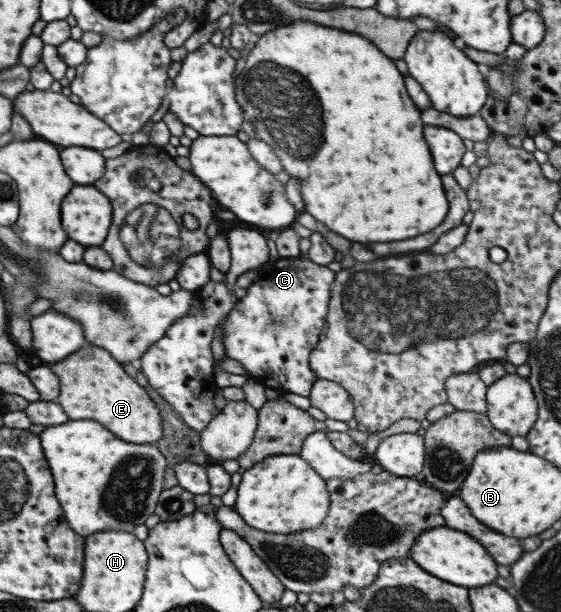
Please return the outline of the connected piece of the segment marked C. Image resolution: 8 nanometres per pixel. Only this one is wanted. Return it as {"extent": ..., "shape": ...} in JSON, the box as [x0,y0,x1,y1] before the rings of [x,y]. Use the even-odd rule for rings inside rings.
{"extent":[221,257,336,396],"shape":[[[300,257],[282,258],[266,263],[261,269],[259,280],[247,288],[247,294],[226,314],[221,337],[226,356],[241,364],[243,370],[265,388],[309,396],[317,379],[311,371],[309,357],[319,342],[321,331],[324,330],[335,277],[336,273],[328,266],[320,266]]]}

